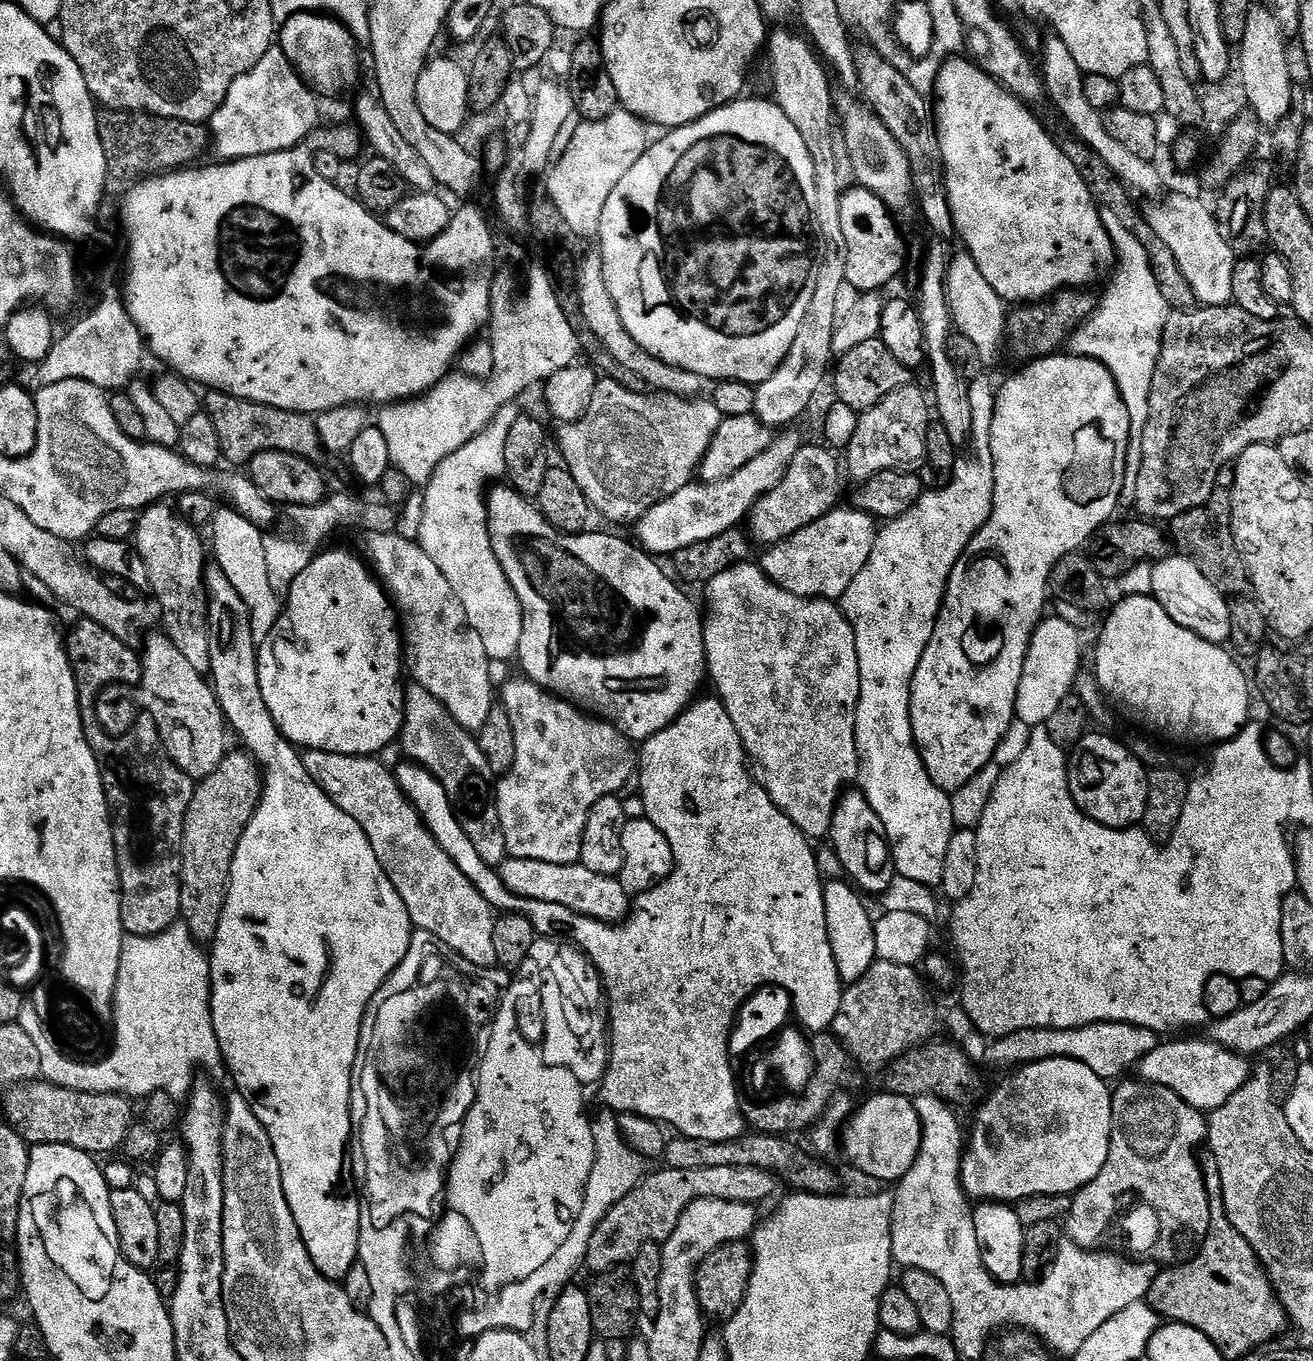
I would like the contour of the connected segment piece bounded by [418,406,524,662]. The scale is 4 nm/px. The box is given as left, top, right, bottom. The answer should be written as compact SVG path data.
M515 407L500 408L496 417L482 429L462 450L454 450L450 458L446 458L434 470L430 482L423 485L422 495L422 530L418 541L420 548L430 554L431 560L446 574L446 582L454 586L454 594L458 594L462 607L466 610L466 618L474 630L478 630L478 638L482 638L482 646L486 646L489 661L494 662L497 656L505 656L508 662L515 661L520 654L522 642L522 626L524 611L518 602L518 594L514 594L514 586L506 578L506 570L498 562L494 554L494 546L488 533L488 502L486 493L490 485L506 473L506 437L510 434L510 426L514 426L518 415Z

